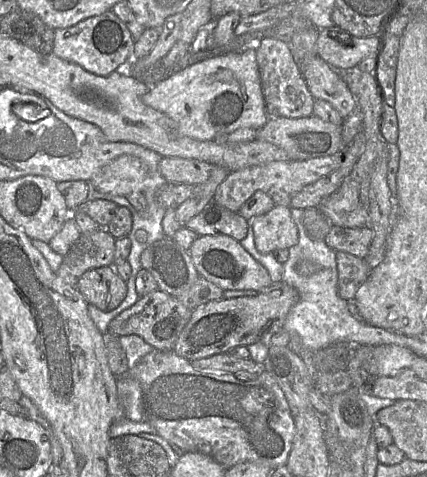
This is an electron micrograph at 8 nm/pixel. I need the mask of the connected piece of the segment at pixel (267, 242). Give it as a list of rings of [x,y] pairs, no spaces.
[[[275,205],[269,212],[249,220],[254,233],[254,242],[261,253],[273,253],[281,249],[289,249],[298,243],[298,228],[292,219],[291,208]]]

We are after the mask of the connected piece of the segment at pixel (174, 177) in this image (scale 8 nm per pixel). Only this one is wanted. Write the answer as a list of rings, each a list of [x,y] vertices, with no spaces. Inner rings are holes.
[[[162,157],[159,172],[169,183],[199,185],[208,180],[213,167],[196,159]]]

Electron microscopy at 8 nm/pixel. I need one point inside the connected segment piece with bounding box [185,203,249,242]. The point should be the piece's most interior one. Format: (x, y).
(212, 220)

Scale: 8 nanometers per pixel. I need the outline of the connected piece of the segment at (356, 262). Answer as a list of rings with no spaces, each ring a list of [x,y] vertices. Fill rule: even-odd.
[[[337,251],[338,294],[345,300],[354,299],[358,289],[371,273],[363,258]]]

